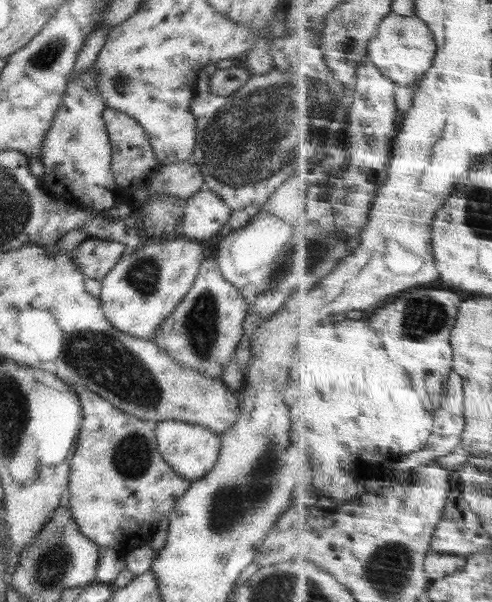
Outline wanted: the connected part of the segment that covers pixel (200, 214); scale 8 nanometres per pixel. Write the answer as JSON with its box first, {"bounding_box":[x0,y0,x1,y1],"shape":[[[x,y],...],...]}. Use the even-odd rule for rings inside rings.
{"bounding_box":[179,188,233,243],"shape":[[[203,188],[185,201],[179,235],[199,243],[212,240],[233,212],[219,196]]]}

